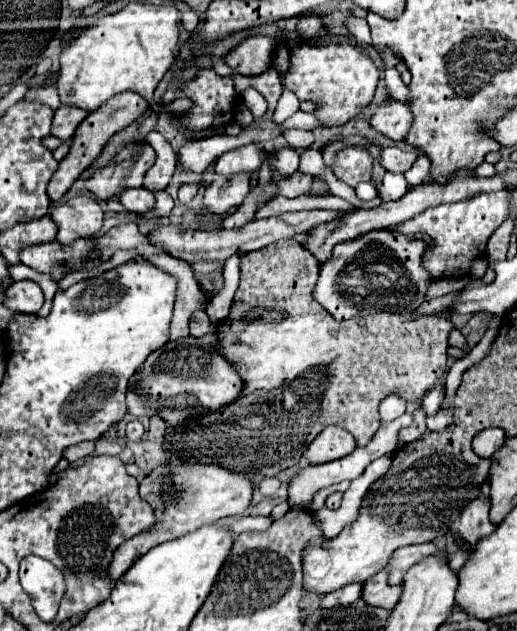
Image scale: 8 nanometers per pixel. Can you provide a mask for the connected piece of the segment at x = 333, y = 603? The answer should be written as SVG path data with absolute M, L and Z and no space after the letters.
M349 583L333 593L327 593L323 595L321 599L321 607L337 607L337 605L349 605L349 603L355 603L357 599L361 599L361 591L363 591L363 585L361 583Z

